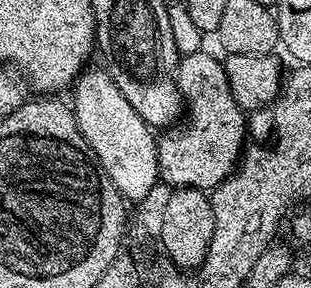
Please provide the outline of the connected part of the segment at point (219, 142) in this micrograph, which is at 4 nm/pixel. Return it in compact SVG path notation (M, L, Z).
M200 50L188 56L180 56L179 68L175 71L175 81L179 87L179 93L183 96L187 125L184 128L172 126L158 137L160 181L164 185L171 184L172 189L213 190L222 180L227 179L240 163L245 151L243 139L247 140L249 136L248 117L245 115L244 109L240 108L239 103L233 98L220 57L210 56L207 50Z

